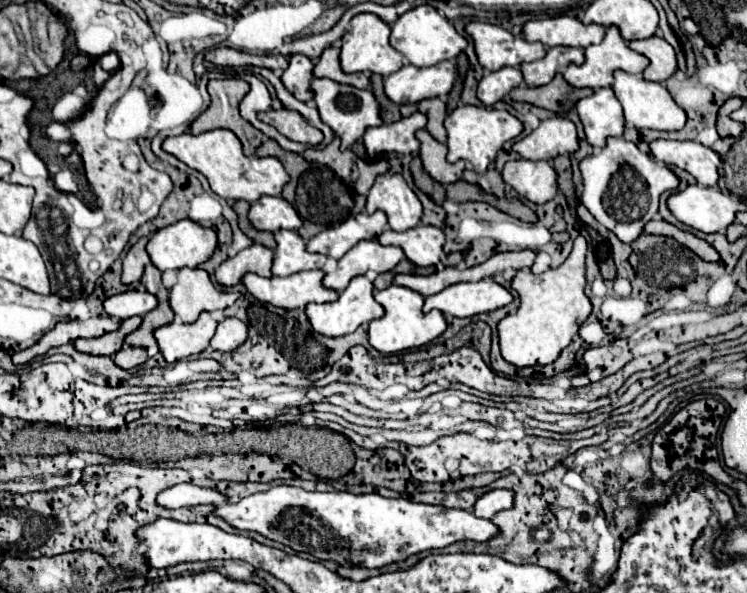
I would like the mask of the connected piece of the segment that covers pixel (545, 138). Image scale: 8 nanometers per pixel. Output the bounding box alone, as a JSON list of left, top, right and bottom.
[514,117,578,159]

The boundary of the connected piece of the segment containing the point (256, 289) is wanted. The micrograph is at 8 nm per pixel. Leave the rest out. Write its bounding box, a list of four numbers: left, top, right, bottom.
[242,271,338,309]

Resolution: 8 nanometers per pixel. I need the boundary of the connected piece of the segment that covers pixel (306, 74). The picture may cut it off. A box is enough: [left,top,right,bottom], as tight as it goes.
[282,55,314,101]

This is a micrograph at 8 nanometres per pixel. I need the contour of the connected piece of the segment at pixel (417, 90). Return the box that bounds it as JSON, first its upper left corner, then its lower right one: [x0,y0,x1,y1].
[384,61,456,105]

